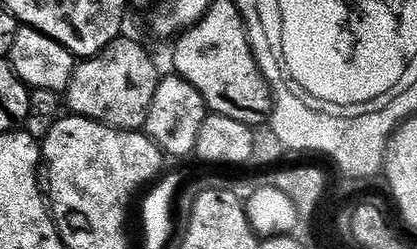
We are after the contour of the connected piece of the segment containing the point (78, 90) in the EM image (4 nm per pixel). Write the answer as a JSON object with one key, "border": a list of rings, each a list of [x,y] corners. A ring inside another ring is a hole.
{"border":[[[122,35],[98,56],[75,64],[70,85],[64,91],[64,105],[75,117],[87,117],[119,131],[138,131],[145,126],[159,80],[160,72],[141,43]]]}

